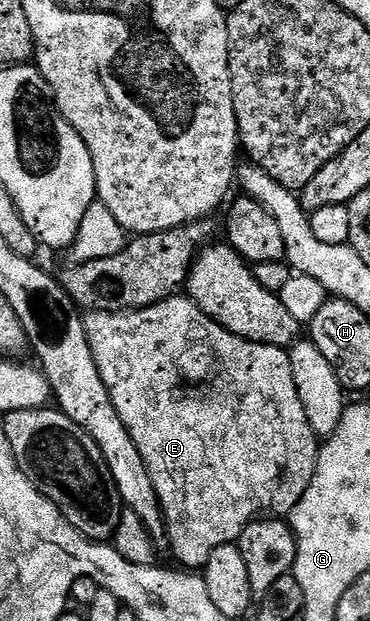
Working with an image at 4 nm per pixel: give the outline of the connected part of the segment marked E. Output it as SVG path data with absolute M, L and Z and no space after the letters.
M177 294L149 308L134 308L130 312L89 312L84 316L84 325L90 350L94 350L94 362L98 364L98 370L102 374L102 382L106 382L114 410L118 410L118 418L126 422L126 430L130 430L130 438L134 438L134 446L138 446L138 454L142 454L146 470L150 470L154 490L164 511L166 544L172 547L177 565L188 570L203 569L215 548L237 543L246 526L253 520L260 517L284 518L291 514L294 506L298 506L302 494L306 494L306 486L310 486L314 478L318 437L306 418L302 398L298 398L298 386L294 386L294 370L290 370L290 358L285 349L250 342L230 334L184 294Z

